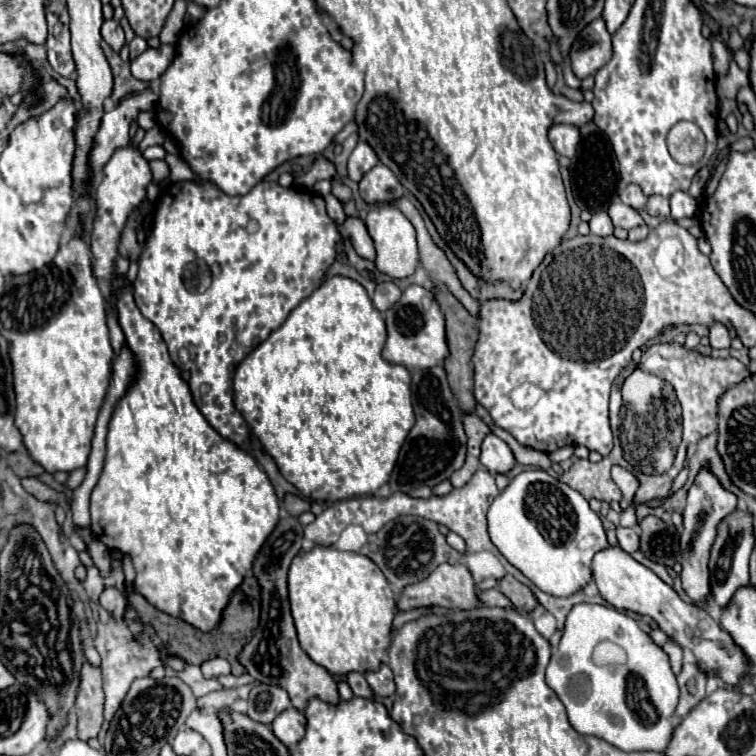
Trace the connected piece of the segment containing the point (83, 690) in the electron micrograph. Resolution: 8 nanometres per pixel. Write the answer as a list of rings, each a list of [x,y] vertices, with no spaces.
[[[85,663],[83,665],[83,679],[77,691],[75,713],[79,717],[79,739],[87,741],[97,737],[103,725],[103,687],[101,687],[101,669]]]

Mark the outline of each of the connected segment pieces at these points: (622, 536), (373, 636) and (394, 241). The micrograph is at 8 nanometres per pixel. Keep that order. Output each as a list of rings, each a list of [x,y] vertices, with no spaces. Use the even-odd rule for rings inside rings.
[[[617,527],[617,539],[619,539],[619,545],[621,545],[627,553],[639,551],[639,533],[637,533],[637,529]]]
[[[315,547],[305,557],[297,555],[289,569],[289,601],[299,643],[317,665],[325,667],[333,677],[347,677],[353,671],[363,675],[367,671],[379,671],[381,657],[391,641],[397,603],[383,571],[379,571],[371,559],[329,547]]]
[[[383,205],[383,207],[375,207],[367,213],[365,219],[367,231],[375,243],[375,267],[389,275],[391,279],[401,279],[401,277],[409,277],[415,273],[417,263],[419,263],[419,247],[417,247],[417,239],[415,239],[415,227],[411,225],[411,221],[393,205]]]

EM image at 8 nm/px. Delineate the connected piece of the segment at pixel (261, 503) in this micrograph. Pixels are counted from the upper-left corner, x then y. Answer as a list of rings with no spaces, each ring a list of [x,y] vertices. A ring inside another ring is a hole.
[[[125,283],[119,291],[119,299],[117,299],[117,315],[119,315],[119,323],[121,323],[121,329],[125,333],[125,341],[127,345],[131,347],[131,351],[135,351],[135,359],[139,359],[139,377],[137,381],[129,387],[127,395],[117,403],[115,407],[115,413],[111,417],[111,423],[109,423],[109,433],[107,433],[107,455],[105,455],[105,465],[103,465],[103,471],[101,471],[101,477],[91,493],[91,519],[92,529],[94,537],[101,539],[107,549],[111,551],[119,551],[123,555],[129,555],[135,567],[134,585],[135,591],[139,595],[143,595],[151,605],[155,605],[159,611],[167,613],[167,615],[173,615],[173,617],[179,617],[183,621],[187,621],[189,625],[197,627],[199,631],[203,633],[209,633],[209,631],[215,631],[223,619],[223,611],[233,595],[233,591],[243,583],[247,571],[251,571],[253,567],[253,561],[257,557],[257,553],[261,551],[263,543],[269,539],[271,531],[275,529],[275,525],[279,523],[279,499],[273,491],[273,485],[271,481],[267,479],[265,471],[259,469],[257,461],[245,453],[243,449],[235,447],[231,441],[223,439],[207,421],[205,417],[201,415],[201,411],[195,407],[193,403],[193,397],[191,397],[191,391],[189,391],[189,385],[181,379],[181,373],[179,369],[173,365],[169,353],[167,353],[167,345],[165,341],[161,339],[159,331],[155,329],[155,325],[151,321],[147,321],[141,311],[135,307],[133,303],[133,293],[129,289],[129,285]]]

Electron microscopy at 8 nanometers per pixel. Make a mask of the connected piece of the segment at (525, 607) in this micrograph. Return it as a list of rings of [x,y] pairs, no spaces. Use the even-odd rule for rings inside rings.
[[[505,575],[503,579],[501,579],[501,591],[503,591],[503,595],[507,595],[509,599],[511,599],[511,603],[517,607],[517,611],[523,615],[529,615],[535,607],[537,607],[537,597],[533,595],[533,591],[527,587],[527,585],[523,585],[523,583],[519,583],[513,575]]]

